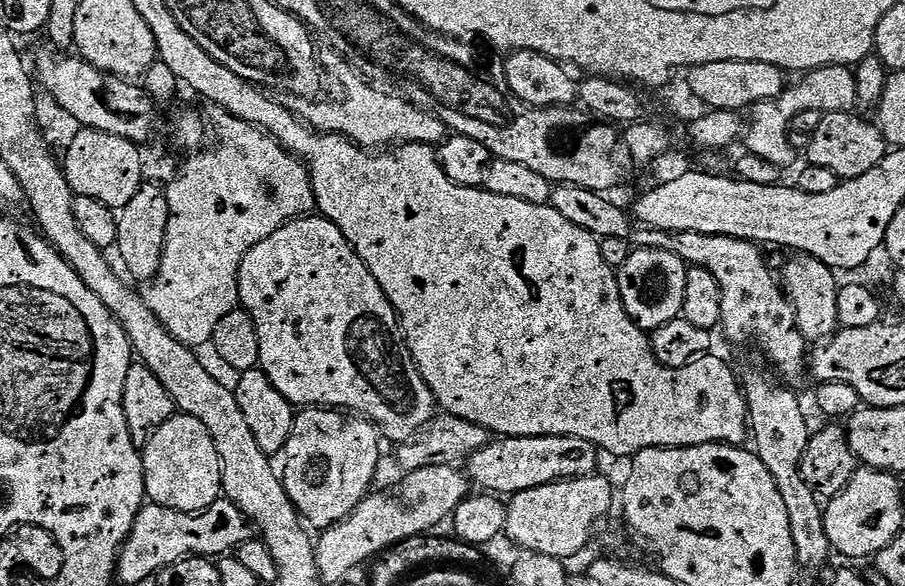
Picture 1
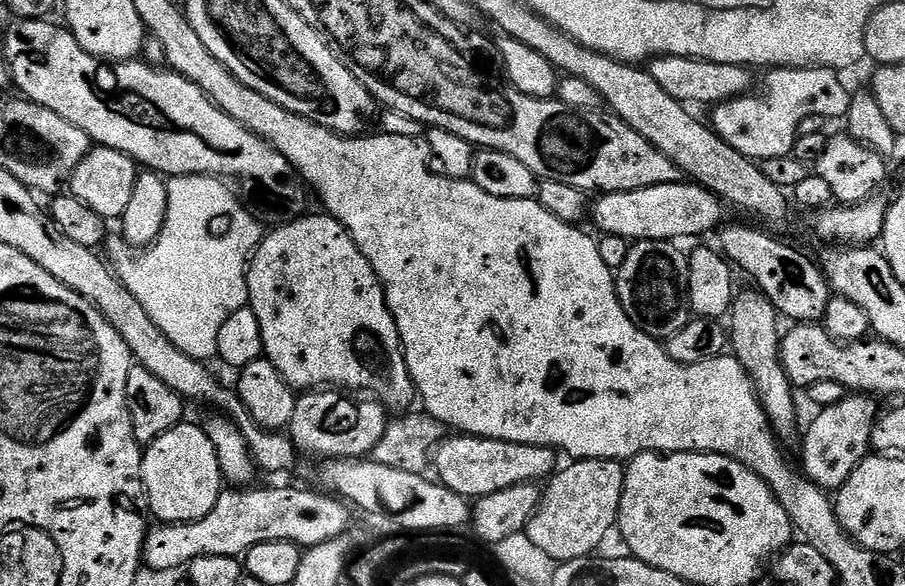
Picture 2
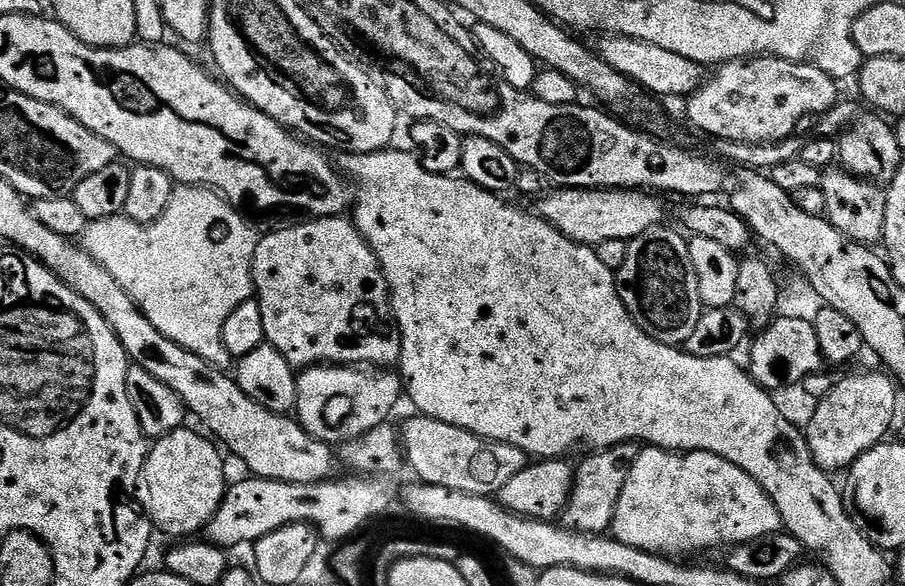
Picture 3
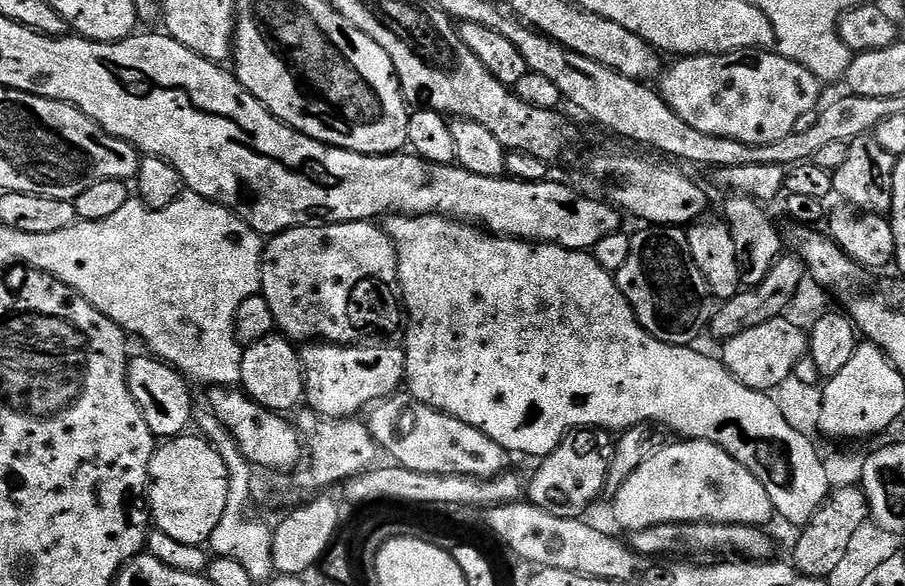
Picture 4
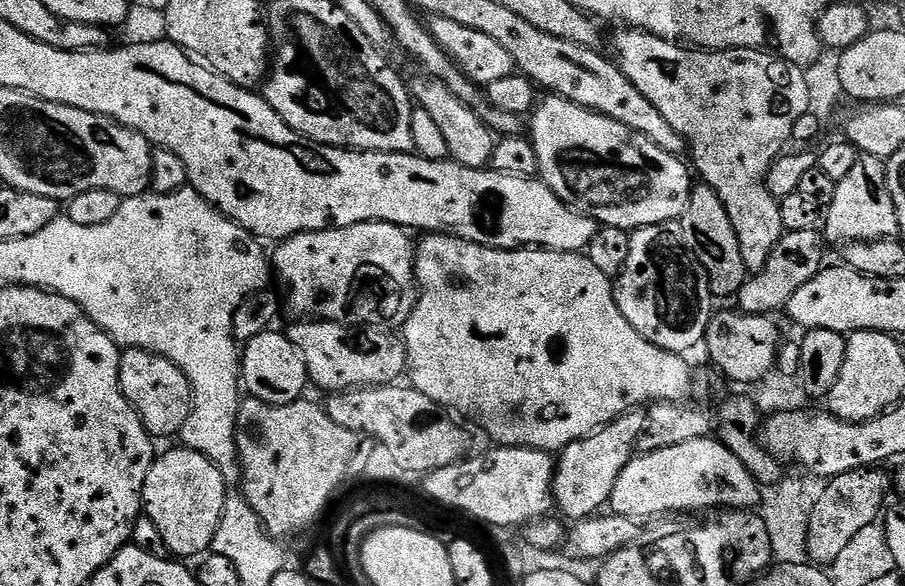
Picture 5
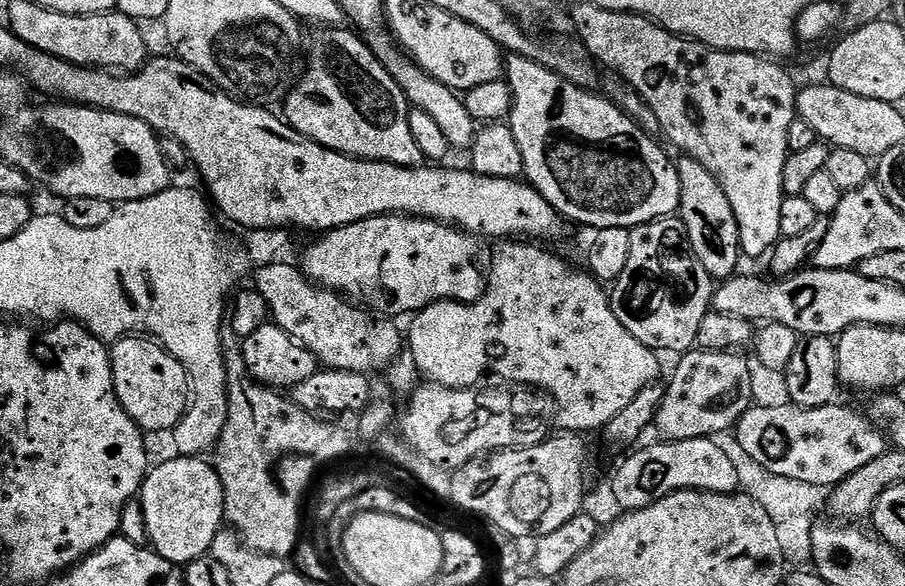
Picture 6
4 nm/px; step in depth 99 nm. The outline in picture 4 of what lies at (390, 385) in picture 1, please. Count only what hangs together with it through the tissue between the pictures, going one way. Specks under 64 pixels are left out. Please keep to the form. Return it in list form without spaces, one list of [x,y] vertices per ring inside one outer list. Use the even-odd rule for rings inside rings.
[[[376,222],[297,226],[271,237],[260,262],[260,292],[270,306],[270,314],[274,314],[279,335],[293,342],[359,344],[369,338],[399,333],[402,328],[396,245]]]

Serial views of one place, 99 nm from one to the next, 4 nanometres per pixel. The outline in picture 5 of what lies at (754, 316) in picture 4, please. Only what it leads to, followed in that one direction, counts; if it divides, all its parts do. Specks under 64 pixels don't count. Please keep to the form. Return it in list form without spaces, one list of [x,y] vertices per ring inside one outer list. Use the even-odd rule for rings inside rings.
[[[823,231],[785,232],[780,237],[778,246],[774,246],[770,258],[766,258],[766,266],[762,266],[760,272],[749,275],[744,281],[738,293],[739,311],[755,316],[767,316],[776,314],[779,308],[780,311],[787,309],[790,298],[794,298],[794,294],[798,294],[798,290],[802,290],[802,286],[806,286],[806,282],[810,282],[810,278],[817,276],[820,269],[825,267],[824,248],[826,249],[826,241]]]

